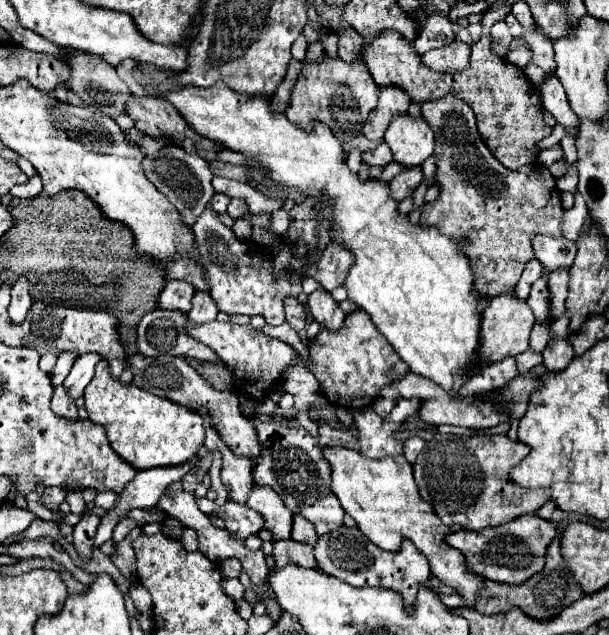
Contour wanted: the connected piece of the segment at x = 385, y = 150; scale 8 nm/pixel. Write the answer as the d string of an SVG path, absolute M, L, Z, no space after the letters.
M381 142L375 150L371 152L363 152L363 162L371 164L371 166L387 166L389 162L393 160L393 154L391 154L391 148L387 146L387 142Z

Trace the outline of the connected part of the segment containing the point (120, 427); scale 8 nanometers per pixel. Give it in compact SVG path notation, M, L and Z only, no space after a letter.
M107 360L97 364L95 376L85 388L85 408L91 422L105 426L111 448L137 470L183 464L203 444L203 420L199 420L199 414L135 384L121 384L119 378L113 378Z

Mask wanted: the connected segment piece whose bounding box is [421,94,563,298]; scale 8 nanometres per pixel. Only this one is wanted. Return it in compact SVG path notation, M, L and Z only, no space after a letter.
M445 94L441 98L425 100L421 104L421 112L425 120L431 124L435 132L435 158L437 158L437 184L441 186L441 194L435 202L427 204L421 212L421 224L437 226L449 238L463 238L465 252L471 258L471 266L475 268L475 288L481 296L491 298L503 290L513 290L525 264L535 258L531 248L531 234L547 234L561 236L561 192L557 188L557 180L549 174L549 170L537 162L525 164L519 170L509 170L487 150L483 144L471 106L467 106L457 94Z

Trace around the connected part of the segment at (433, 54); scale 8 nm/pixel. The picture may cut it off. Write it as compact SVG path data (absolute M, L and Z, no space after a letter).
M453 40L449 46L425 52L425 64L437 72L463 70L469 64L469 44Z

